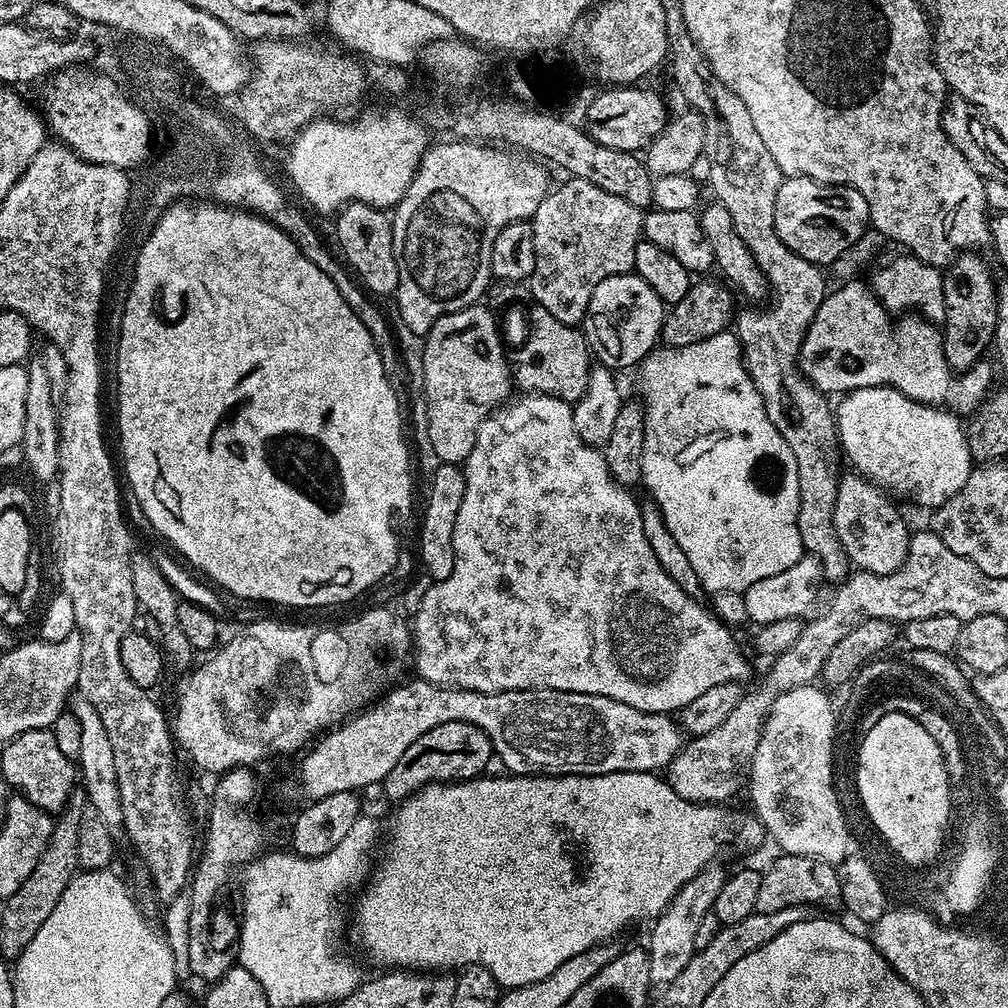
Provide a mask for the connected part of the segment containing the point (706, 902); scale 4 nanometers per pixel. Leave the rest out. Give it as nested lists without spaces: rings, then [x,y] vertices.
[[[709,866],[694,877],[686,886],[682,886],[674,894],[674,898],[666,906],[666,910],[651,921],[652,933],[648,936],[646,951],[650,962],[650,978],[653,985],[667,986],[686,970],[686,962],[697,953],[694,946],[694,934],[698,934],[698,925],[706,914],[711,912],[714,898],[718,898],[718,890],[722,890],[726,872],[717,866]]]

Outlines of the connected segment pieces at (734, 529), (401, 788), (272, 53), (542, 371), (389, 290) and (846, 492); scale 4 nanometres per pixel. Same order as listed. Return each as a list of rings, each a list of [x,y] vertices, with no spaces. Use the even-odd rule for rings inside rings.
[[[725,330],[706,338],[702,342],[694,342],[690,346],[670,348],[657,346],[640,361],[640,393],[639,399],[644,406],[644,441],[642,442],[642,474],[643,487],[648,487],[650,500],[657,504],[666,526],[678,542],[687,560],[698,574],[698,581],[705,593],[718,590],[734,590],[744,592],[754,582],[762,578],[770,578],[774,574],[782,574],[782,570],[790,570],[805,555],[802,538],[798,534],[798,466],[792,457],[790,446],[784,441],[784,435],[772,425],[764,409],[764,399],[756,389],[756,383],[744,365],[744,352],[740,348],[740,339],[735,331]]]
[[[442,722],[434,730],[426,730],[418,742],[413,742],[406,754],[382,781],[382,789],[392,802],[405,800],[427,784],[450,784],[462,780],[474,780],[487,769],[493,755],[490,738],[478,726],[470,722]]]
[[[295,40],[259,41],[254,71],[238,96],[243,131],[253,141],[288,142],[311,120],[357,115],[366,85],[365,69],[359,68],[347,51],[315,48],[308,43]]]
[[[533,303],[527,309],[528,337],[514,352],[512,379],[524,394],[553,396],[574,402],[588,389],[588,379],[594,367],[594,357],[588,347],[588,337],[579,327],[558,322],[550,310]]]
[[[349,202],[339,209],[336,218],[336,240],[344,251],[347,267],[373,297],[391,297],[398,286],[398,262],[389,213],[372,204]]]
[[[848,470],[836,481],[837,494],[834,498],[834,530],[842,550],[846,550],[849,561],[859,571],[885,576],[894,574],[908,553],[910,527],[900,517],[900,512],[891,504],[893,501],[869,480]]]

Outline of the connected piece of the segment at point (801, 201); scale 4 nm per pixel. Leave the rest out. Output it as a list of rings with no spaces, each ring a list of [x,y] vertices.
[[[790,176],[780,183],[778,202],[774,202],[774,230],[778,230],[778,238],[782,238],[782,242],[786,242],[790,250],[794,250],[794,254],[806,258],[806,262],[817,266],[831,266],[840,254],[858,241],[869,224],[866,198],[862,198],[858,190],[847,186],[820,184],[809,176]]]

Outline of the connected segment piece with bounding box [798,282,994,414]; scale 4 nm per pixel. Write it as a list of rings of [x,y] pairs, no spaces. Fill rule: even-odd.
[[[844,282],[839,285],[841,288],[833,292],[831,289],[806,330],[798,363],[808,383],[825,394],[843,394],[855,388],[893,388],[912,400],[937,406],[947,405],[947,400],[957,395],[957,413],[975,412],[993,387],[993,365],[991,368],[988,362],[975,364],[957,378],[946,362],[942,332],[935,323],[916,314],[904,314],[891,328],[885,305],[876,301],[870,289],[854,283]]]

